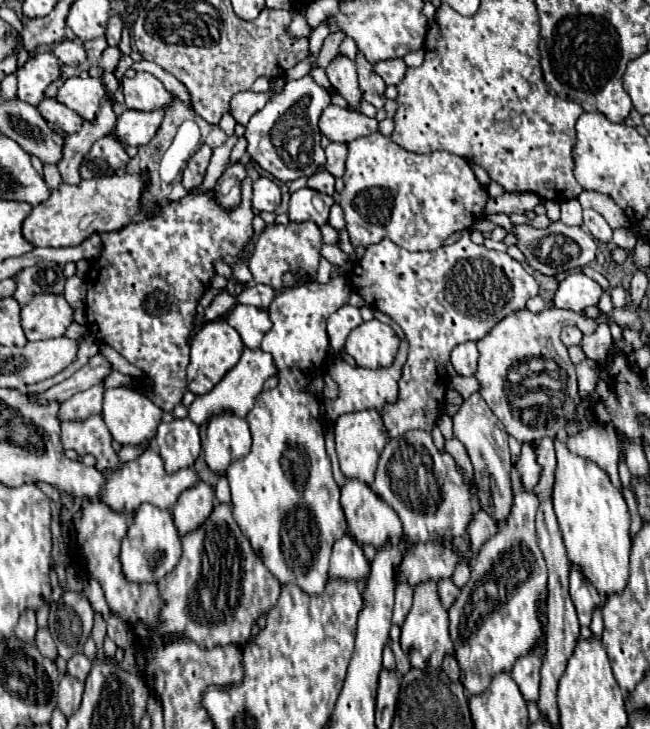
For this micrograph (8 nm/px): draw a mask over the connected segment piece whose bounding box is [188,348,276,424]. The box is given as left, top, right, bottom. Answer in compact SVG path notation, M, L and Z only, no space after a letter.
M244 348L240 362L224 376L224 380L220 384L216 384L212 392L208 392L204 396L196 396L196 400L188 408L188 418L196 424L204 424L204 422L208 422L210 416L222 414L222 412L232 412L232 414L244 418L248 414L248 410L252 410L254 400L260 394L264 380L274 376L274 374L276 374L276 368L274 368L274 362L272 362L270 354L266 354L262 350Z

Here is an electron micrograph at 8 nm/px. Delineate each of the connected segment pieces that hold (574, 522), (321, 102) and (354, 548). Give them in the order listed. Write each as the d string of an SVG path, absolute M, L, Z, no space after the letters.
M554 438L554 446L556 446L556 458L558 458L556 484L554 484L554 510L558 516L558 526L566 546L568 562L570 566L580 568L582 576L598 590L600 596L620 594L620 590L624 590L628 582L628 556L630 556L630 544L632 544L628 536L630 518L628 518L626 502L622 494L612 486L608 474L596 462L572 454L560 438Z
M312 76L288 82L280 94L272 96L266 106L250 118L246 126L244 136L248 138L248 154L252 156L252 160L280 182L314 176L318 172L318 166L326 164L326 154L320 144L322 134L318 128L318 120L328 104L328 92L320 88L312 80Z
M348 534L334 544L328 574L332 580L356 580L356 582L370 574L368 560L362 556L362 550Z

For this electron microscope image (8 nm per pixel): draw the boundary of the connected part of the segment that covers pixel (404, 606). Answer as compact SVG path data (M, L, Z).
M404 582L396 586L394 594L394 614L392 614L392 624L402 624L408 610L412 608L412 588Z

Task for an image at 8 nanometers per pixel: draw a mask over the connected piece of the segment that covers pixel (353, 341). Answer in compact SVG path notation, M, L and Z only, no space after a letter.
M374 318L370 322L362 322L350 332L344 350L356 360L358 366L378 368L392 364L398 354L398 346L400 338L394 328Z

